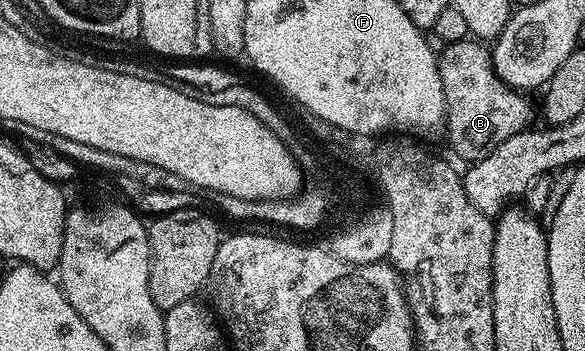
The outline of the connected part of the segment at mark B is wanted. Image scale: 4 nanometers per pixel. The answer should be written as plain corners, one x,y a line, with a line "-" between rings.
475,39
465,41
452,41
442,46
439,58
439,74
441,75
441,87
445,91
445,107
447,119
445,122
445,138
451,144
451,149
459,157
464,157
464,162
480,161
489,151
493,151
509,135
517,135
522,129
528,128
531,121
531,105
526,101
524,94
518,89
511,89
501,78
495,74
495,68
491,62
491,54
488,46

